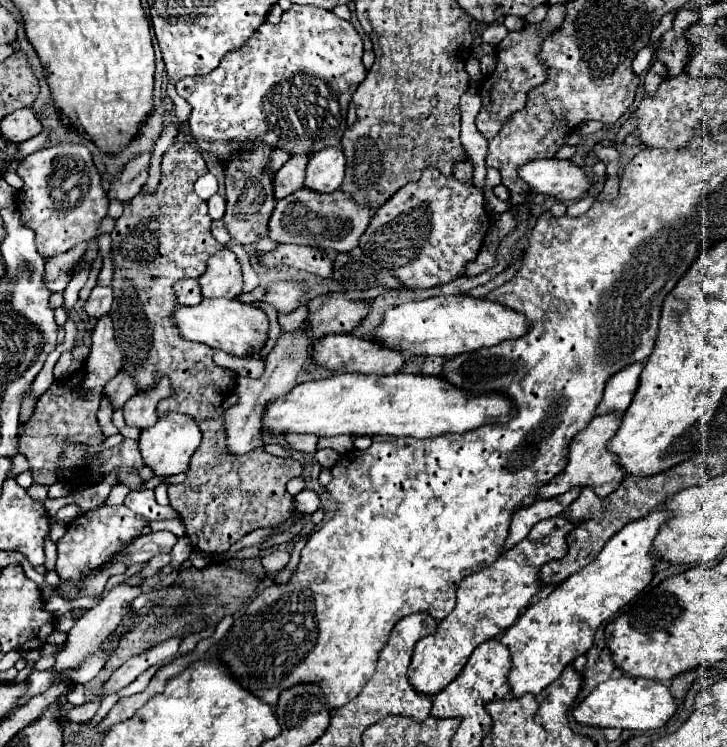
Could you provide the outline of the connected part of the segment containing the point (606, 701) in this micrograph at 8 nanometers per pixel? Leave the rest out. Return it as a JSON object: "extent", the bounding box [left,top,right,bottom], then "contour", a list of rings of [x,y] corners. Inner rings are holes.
{"extent":[572,675,676,731],"contour":[[[622,675],[620,679],[608,679],[600,683],[584,701],[580,701],[572,709],[572,715],[578,723],[602,729],[618,727],[618,729],[648,731],[648,729],[660,729],[674,715],[674,711],[676,711],[676,701],[664,683]]]}

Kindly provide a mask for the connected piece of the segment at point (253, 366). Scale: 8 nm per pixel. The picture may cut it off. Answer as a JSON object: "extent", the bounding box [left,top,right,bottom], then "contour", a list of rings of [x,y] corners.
{"extent":[214,349,264,379],"contour":[[[214,349],[214,359],[216,359],[216,365],[232,369],[238,375],[248,375],[252,379],[260,377],[260,371],[264,369],[264,361],[258,357],[236,357],[220,349]]]}

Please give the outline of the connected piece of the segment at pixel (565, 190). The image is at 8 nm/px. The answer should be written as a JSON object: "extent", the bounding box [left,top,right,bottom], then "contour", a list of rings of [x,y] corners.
{"extent":[518,159,590,201],"contour":[[[560,159],[528,161],[518,169],[518,175],[532,193],[542,193],[558,201],[574,201],[590,187],[586,173],[578,165]]]}

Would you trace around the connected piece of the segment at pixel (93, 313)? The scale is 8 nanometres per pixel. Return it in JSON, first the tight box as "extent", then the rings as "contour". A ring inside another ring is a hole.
{"extent":[84,285,114,317],"contour":[[[96,285],[90,293],[90,297],[86,299],[84,303],[84,311],[90,315],[90,317],[102,317],[110,311],[112,307],[112,301],[114,301],[114,291],[112,287],[102,287],[102,285]]]}

